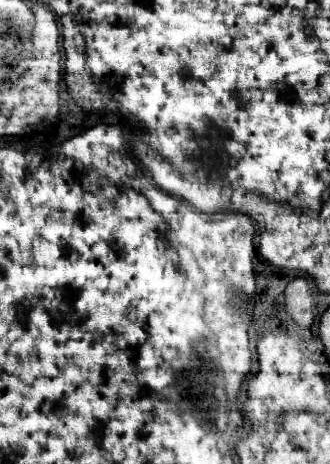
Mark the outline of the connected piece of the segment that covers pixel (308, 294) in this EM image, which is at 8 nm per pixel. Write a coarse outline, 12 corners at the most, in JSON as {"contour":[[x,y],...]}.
{"contour":[[308,276],[286,286],[286,312],[298,326],[314,320],[314,292]]}

